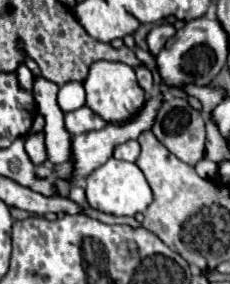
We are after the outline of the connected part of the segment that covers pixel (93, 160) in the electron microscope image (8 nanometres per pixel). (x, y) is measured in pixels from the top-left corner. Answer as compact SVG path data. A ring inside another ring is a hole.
M162 94L158 96L148 96L142 110L138 110L138 114L134 114L132 118L124 120L124 122L110 122L106 124L102 130L96 132L86 132L86 134L78 134L72 138L72 156L74 156L74 180L80 180L82 176L88 176L92 170L96 170L98 166L102 166L108 158L112 158L114 154L114 146L120 146L128 140L136 140L142 132L152 130L154 126L154 118L158 116L158 110L162 106L164 98Z

